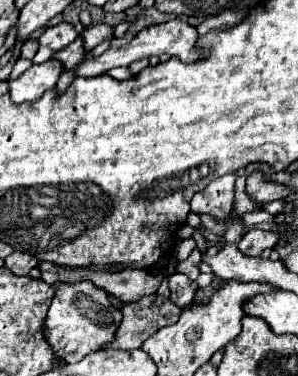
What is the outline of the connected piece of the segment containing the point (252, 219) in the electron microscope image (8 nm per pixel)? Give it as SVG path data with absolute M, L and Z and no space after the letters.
M258 210L256 212L245 214L241 217L241 222L246 227L252 227L257 224L265 223L265 222L274 222L275 216L268 214L268 212L264 210Z

